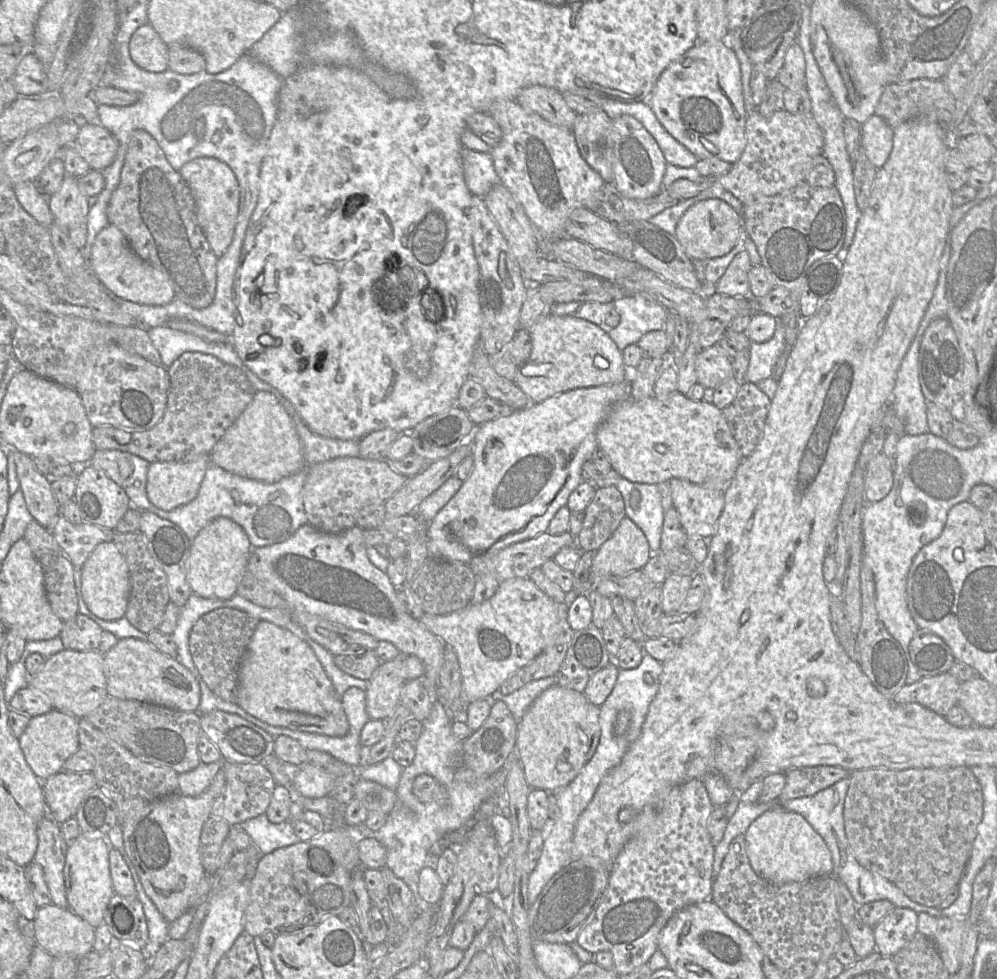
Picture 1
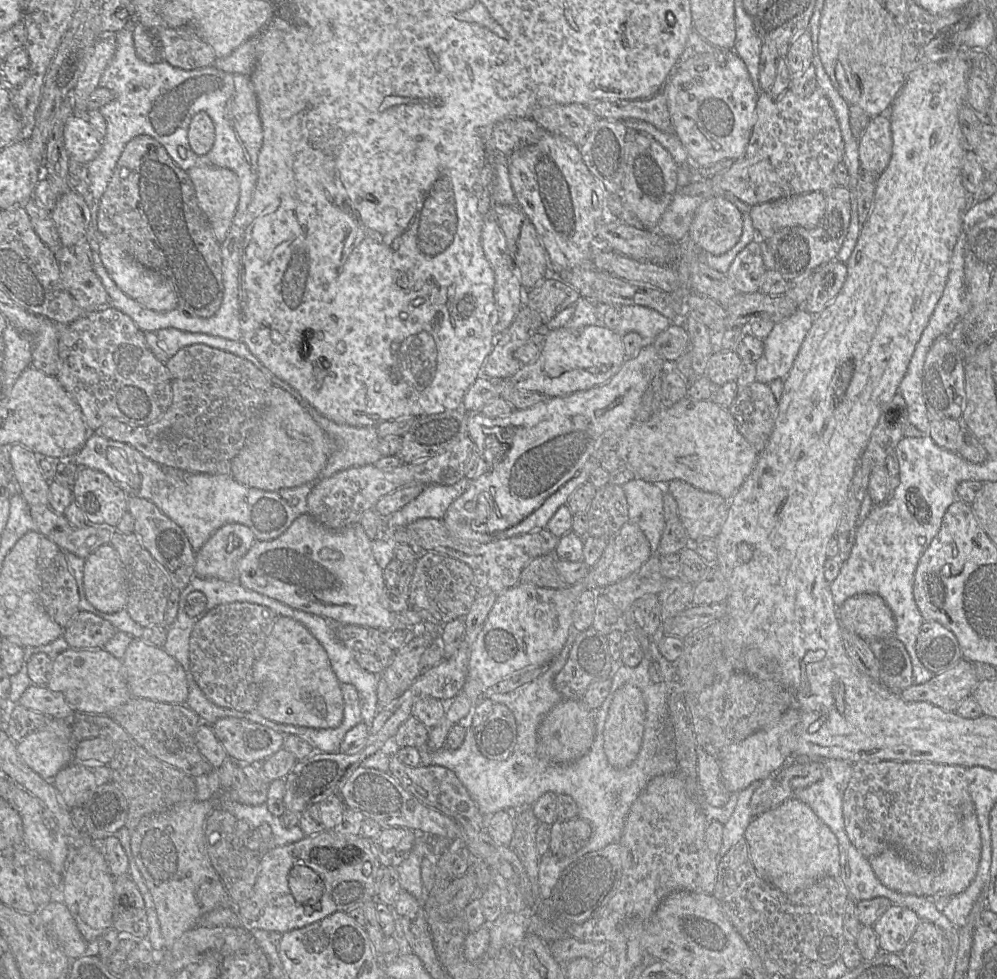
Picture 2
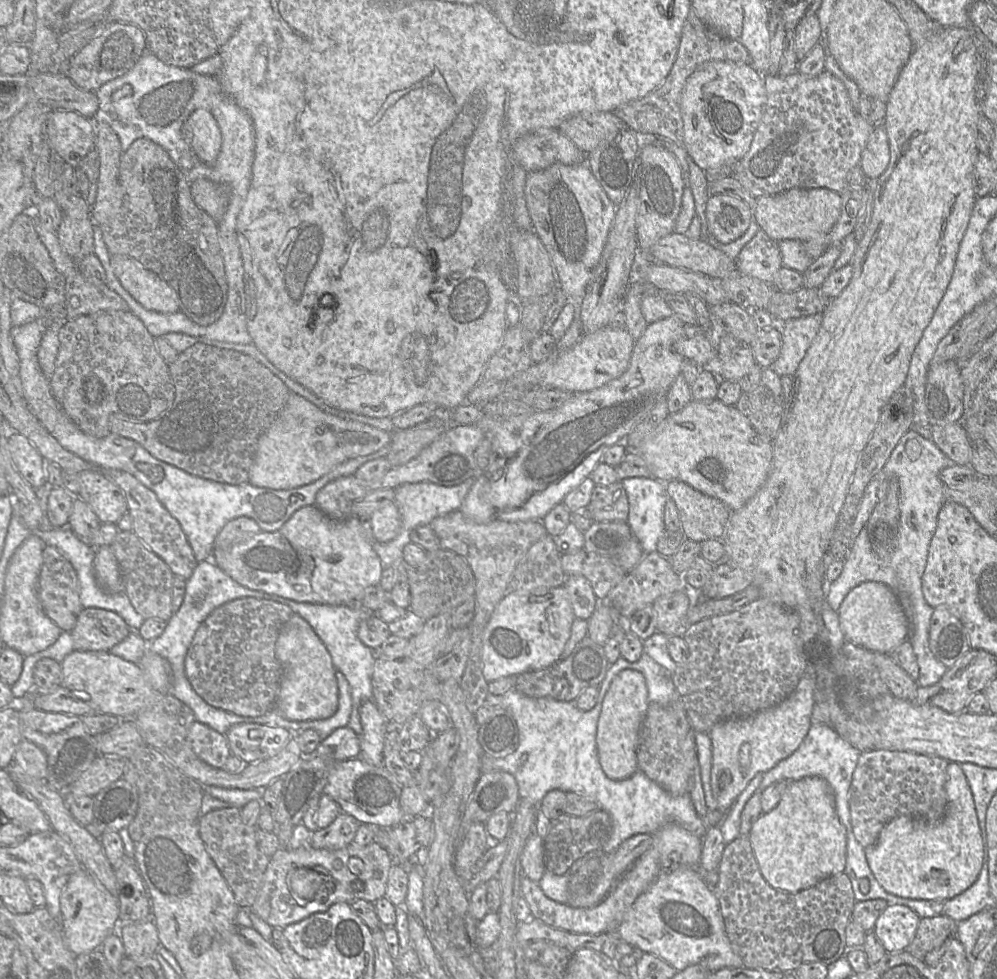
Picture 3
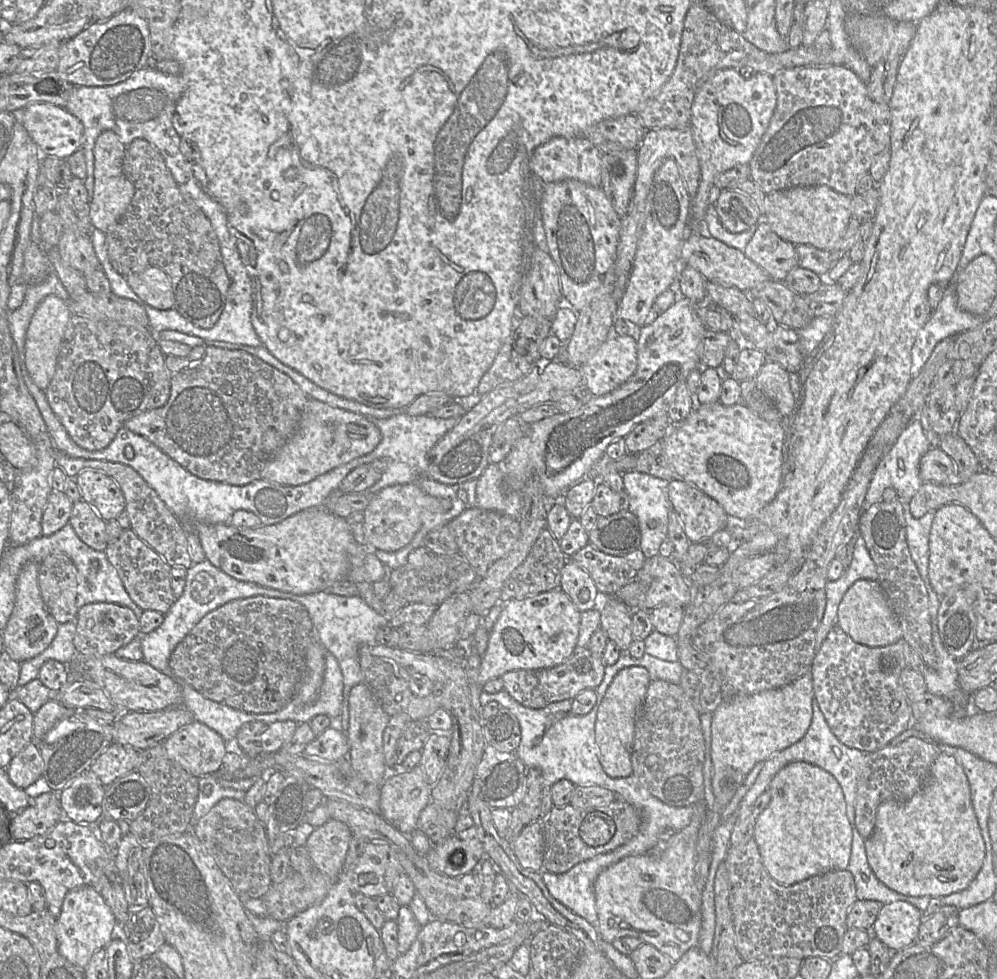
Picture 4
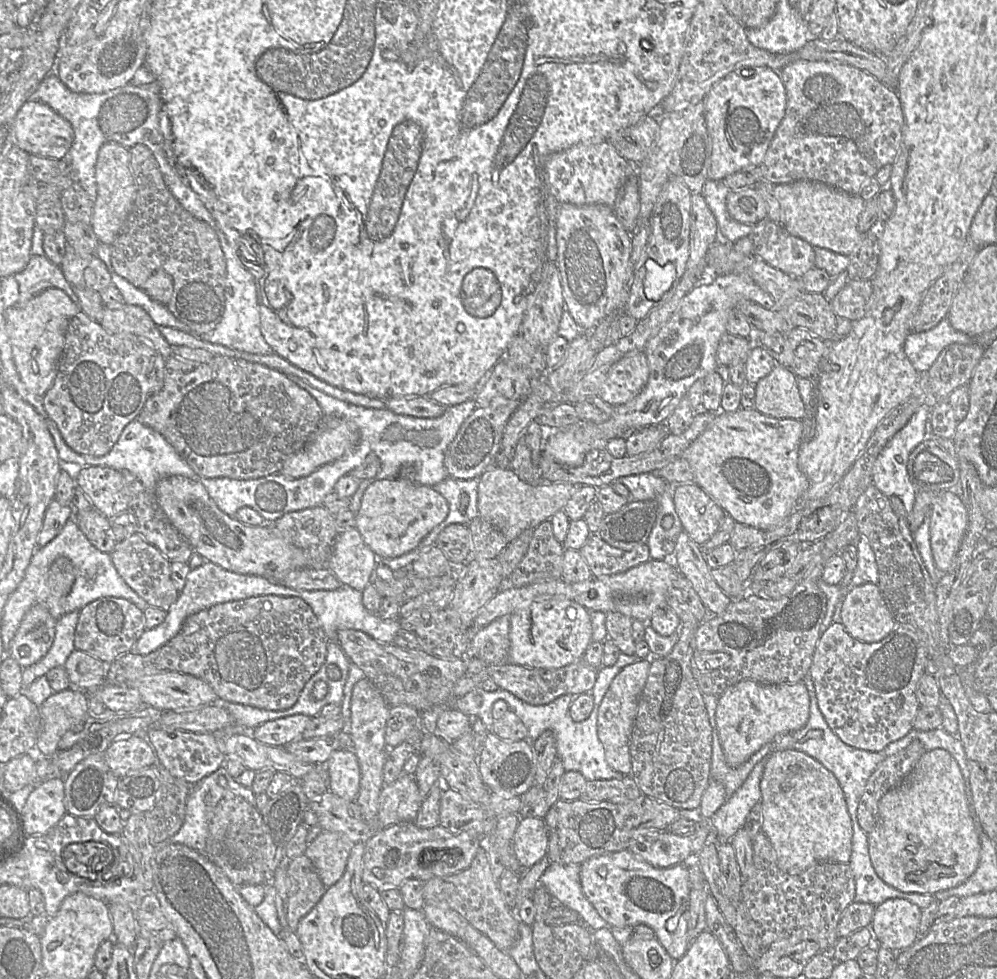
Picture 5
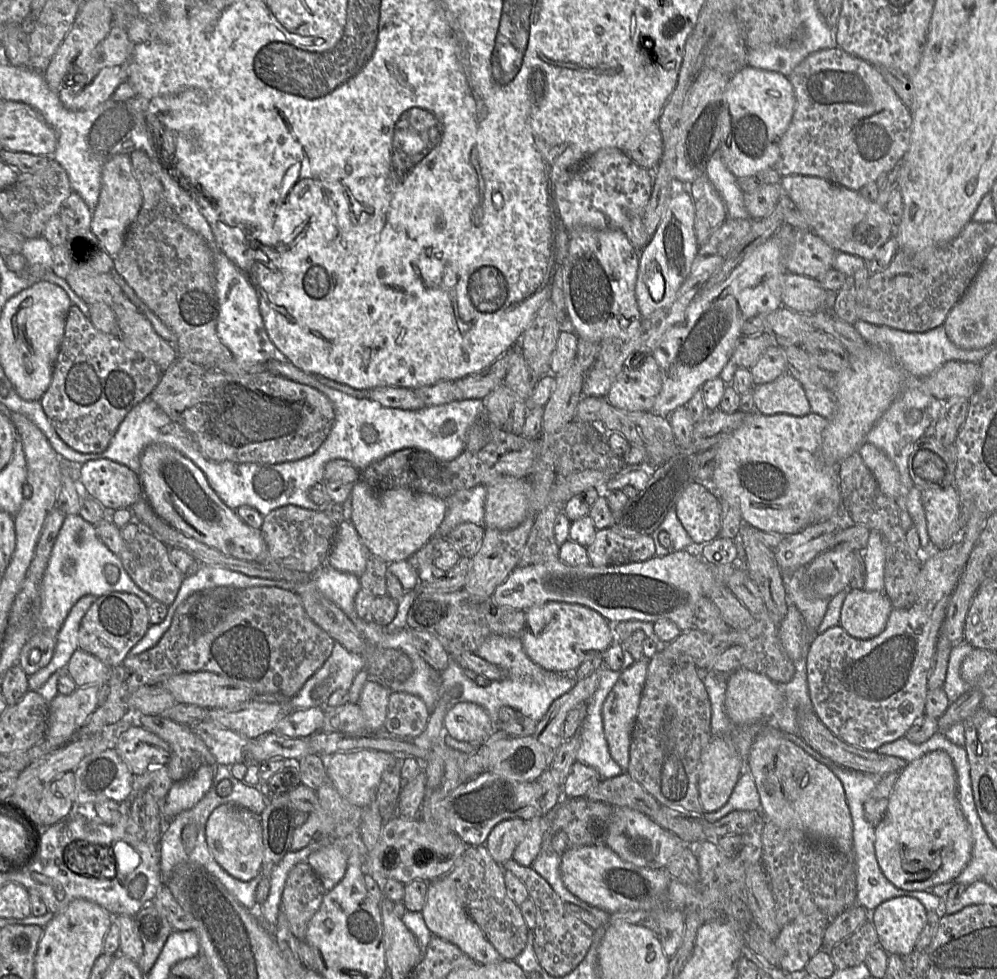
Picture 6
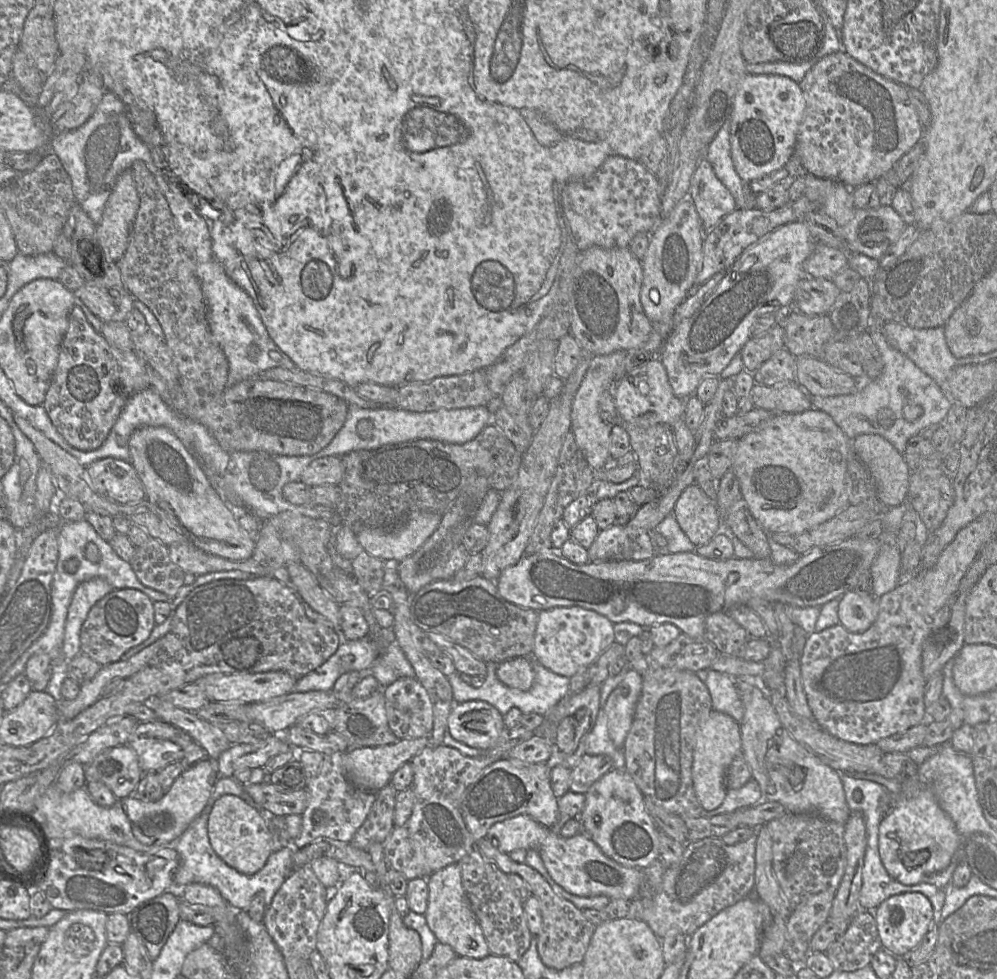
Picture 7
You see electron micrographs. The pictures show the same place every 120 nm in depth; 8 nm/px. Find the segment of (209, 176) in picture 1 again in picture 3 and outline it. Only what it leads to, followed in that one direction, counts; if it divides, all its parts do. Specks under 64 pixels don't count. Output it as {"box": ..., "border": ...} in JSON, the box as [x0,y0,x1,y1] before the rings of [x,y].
{"box":[190,178,229,223],"border":[[[199,178],[190,183],[196,205],[219,223],[229,204],[229,189],[219,183]]]}

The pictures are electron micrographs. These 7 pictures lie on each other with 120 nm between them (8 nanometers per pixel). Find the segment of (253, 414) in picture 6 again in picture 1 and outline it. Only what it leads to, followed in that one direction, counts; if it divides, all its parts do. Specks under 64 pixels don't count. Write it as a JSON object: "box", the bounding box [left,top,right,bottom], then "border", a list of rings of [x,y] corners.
{"box":[92,352,257,463],"border":[[[201,352],[183,353],[167,368],[167,373],[169,375],[167,405],[160,422],[142,432],[112,426],[93,427],[92,438],[96,449],[128,452],[149,463],[188,462],[199,455],[210,455],[217,441],[241,415],[257,392],[241,369],[226,364],[213,355]]]}

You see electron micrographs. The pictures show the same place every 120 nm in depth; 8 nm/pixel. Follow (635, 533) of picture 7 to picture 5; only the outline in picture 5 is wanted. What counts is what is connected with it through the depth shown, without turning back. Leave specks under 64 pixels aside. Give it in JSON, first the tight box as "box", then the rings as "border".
{"box":[579,533,650,577],"border":[[[591,533],[579,550],[594,577],[625,572],[650,559],[647,544],[641,544],[631,550],[622,550],[609,545],[597,533]]]}

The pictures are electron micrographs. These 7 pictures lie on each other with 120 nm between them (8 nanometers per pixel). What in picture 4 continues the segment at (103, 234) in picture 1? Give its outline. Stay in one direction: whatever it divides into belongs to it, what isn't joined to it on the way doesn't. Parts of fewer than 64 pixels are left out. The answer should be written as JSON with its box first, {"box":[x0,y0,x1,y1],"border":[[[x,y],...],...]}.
{"box":[124,268,174,310],"border":[[[147,268],[124,276],[131,289],[148,305],[158,310],[174,308],[174,294],[168,275],[160,268]]]}

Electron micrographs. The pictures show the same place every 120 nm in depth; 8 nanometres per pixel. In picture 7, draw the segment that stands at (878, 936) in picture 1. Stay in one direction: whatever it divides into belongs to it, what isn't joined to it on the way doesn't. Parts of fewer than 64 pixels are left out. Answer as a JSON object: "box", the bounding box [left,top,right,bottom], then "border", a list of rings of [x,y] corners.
{"box":[873,892,934,958],"border":[[[917,892],[894,895],[882,902],[873,915],[877,923],[882,948],[896,958],[906,958],[927,934],[934,923],[933,906],[929,899]]]}

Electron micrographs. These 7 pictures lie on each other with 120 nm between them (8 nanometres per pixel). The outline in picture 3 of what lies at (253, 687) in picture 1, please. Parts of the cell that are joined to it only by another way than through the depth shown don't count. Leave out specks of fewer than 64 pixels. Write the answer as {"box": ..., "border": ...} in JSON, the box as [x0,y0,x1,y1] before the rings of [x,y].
{"box":[273,613,339,721],"border":[[[293,613],[283,625],[275,652],[283,675],[273,709],[290,721],[321,720],[334,715],[339,701],[336,669],[327,648],[303,617]]]}

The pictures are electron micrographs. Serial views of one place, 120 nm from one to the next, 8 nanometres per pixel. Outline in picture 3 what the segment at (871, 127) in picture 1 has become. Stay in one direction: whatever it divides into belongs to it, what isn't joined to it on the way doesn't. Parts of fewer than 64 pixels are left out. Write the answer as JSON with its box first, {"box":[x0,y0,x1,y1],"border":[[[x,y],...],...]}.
{"box":[860,123,890,179],"border":[[[879,123],[875,125],[863,150],[860,167],[868,178],[878,179],[888,167],[889,161],[890,147],[887,132],[883,123]]]}

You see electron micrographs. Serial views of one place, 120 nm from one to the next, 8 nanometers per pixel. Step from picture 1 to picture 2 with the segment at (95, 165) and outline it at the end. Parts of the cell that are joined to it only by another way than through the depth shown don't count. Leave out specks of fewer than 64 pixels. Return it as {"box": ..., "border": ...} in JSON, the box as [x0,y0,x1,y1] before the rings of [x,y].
{"box":[64,115,102,164],"border":[[[71,115],[64,126],[64,143],[69,158],[82,164],[94,160],[102,149],[92,126],[80,115]]]}

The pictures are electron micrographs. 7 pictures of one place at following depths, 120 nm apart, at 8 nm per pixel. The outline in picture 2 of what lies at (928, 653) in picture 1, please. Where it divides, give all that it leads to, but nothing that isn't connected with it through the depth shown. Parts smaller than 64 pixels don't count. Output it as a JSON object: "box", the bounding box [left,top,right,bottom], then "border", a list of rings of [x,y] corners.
{"box":[916,621,962,674],"border":[[[924,621],[922,624],[916,653],[923,666],[934,674],[947,670],[962,658],[955,635],[935,621]]]}

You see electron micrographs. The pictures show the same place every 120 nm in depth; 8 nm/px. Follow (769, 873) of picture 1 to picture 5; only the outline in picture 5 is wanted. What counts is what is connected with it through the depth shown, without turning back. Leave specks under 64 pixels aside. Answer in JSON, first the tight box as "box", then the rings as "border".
{"box":[760,750,853,875],"border":[[[797,750],[775,751],[766,757],[760,791],[761,831],[768,837],[774,848],[781,871],[789,875],[798,875],[822,862],[849,864],[853,831],[845,796],[836,777],[820,762]]]}

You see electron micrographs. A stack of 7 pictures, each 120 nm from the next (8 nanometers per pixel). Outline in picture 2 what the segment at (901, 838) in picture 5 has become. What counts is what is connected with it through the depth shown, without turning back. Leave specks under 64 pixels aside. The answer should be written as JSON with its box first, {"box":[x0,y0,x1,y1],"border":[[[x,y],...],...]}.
{"box":[868,810,981,899],"border":[[[973,810],[972,813],[964,813],[941,838],[934,865],[920,866],[912,863],[895,849],[887,849],[868,860],[878,880],[893,891],[930,899],[938,896],[952,897],[968,888],[976,876],[981,848],[980,828],[976,811]]]}

